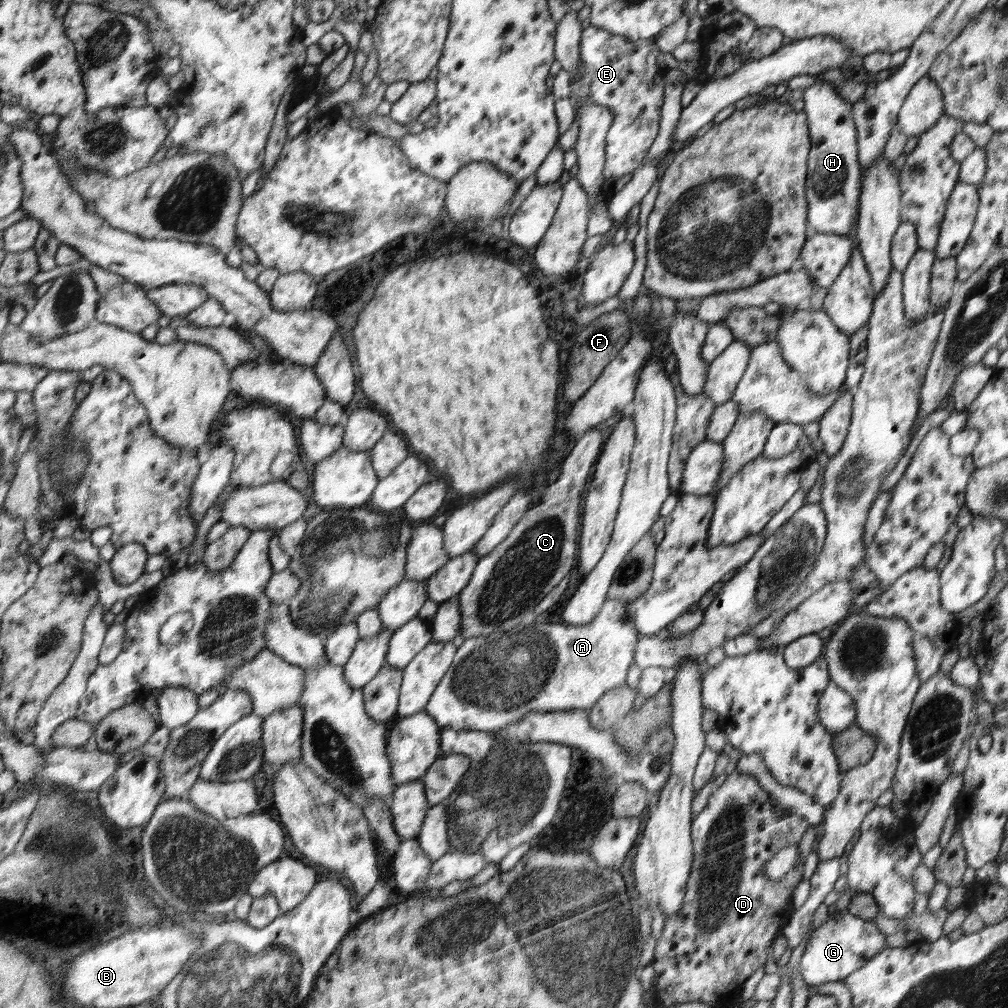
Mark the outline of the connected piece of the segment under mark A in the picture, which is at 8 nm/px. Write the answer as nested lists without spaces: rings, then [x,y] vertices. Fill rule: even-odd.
[[[608,598],[596,619],[588,625],[519,624],[512,630],[500,630],[488,636],[459,641],[452,670],[447,671],[448,678],[444,678],[444,682],[439,682],[436,694],[432,693],[424,711],[432,715],[442,729],[490,733],[523,720],[529,712],[590,709],[605,692],[625,682],[635,660],[640,635],[628,617],[630,602]]]

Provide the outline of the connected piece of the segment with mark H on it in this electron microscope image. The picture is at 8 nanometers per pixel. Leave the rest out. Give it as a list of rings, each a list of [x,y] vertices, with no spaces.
[[[818,83],[803,89],[803,112],[810,124],[811,150],[807,162],[807,197],[809,222],[822,234],[833,232],[848,236],[859,214],[862,168],[859,164],[858,127],[852,118],[854,107],[837,93],[835,86]]]

